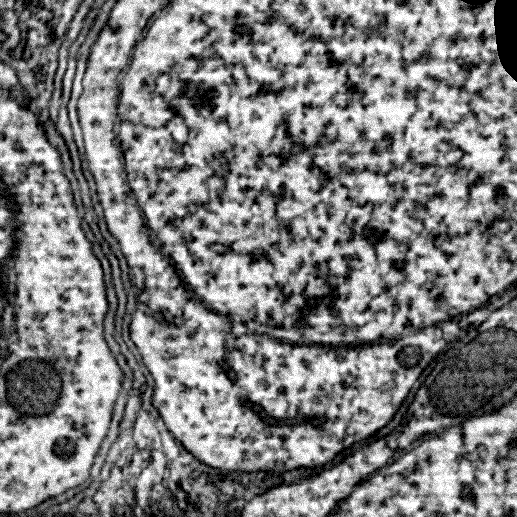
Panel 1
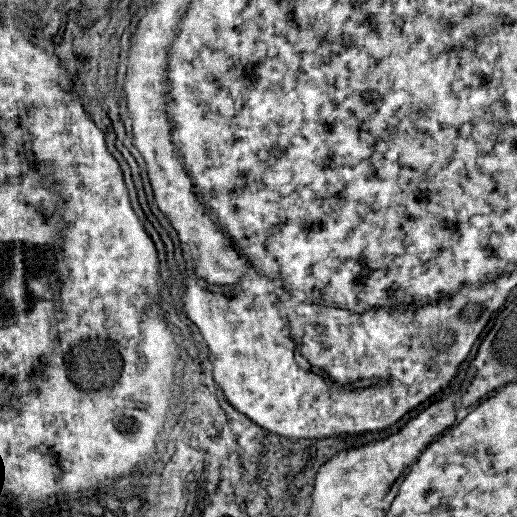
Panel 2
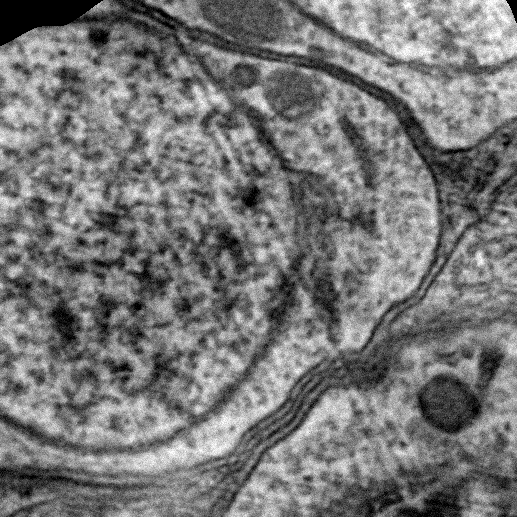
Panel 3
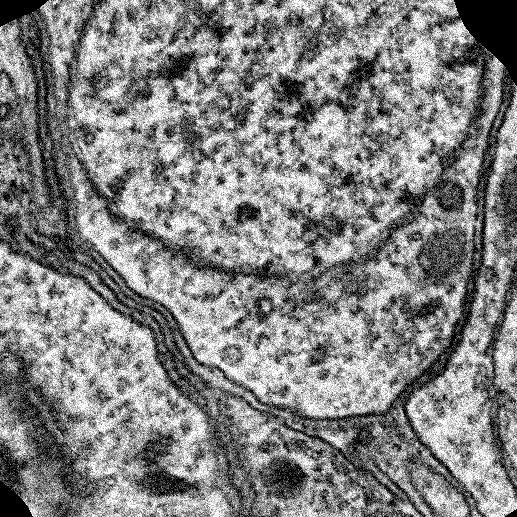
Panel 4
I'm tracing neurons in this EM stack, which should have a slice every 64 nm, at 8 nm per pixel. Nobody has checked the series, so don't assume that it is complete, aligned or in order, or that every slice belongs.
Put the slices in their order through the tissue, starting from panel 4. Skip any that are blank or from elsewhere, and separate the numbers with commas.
4, 3, 2, 1

